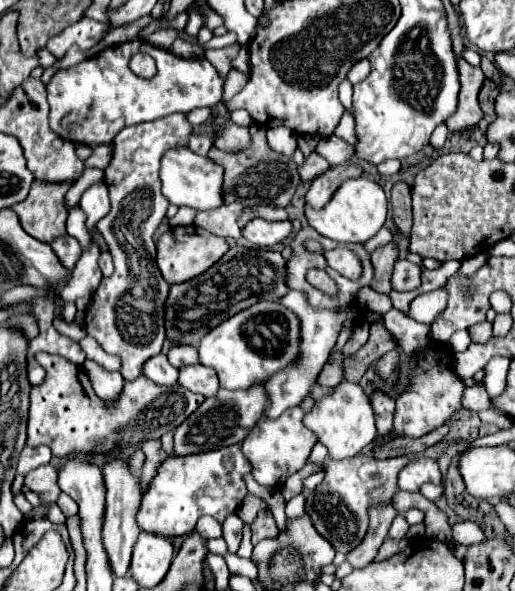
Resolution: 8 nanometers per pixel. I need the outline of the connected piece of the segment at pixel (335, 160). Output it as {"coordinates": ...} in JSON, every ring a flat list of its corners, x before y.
{"coordinates":[[329,135,329,137,323,137,317,145,317,153,323,155,331,165,341,165,345,161,349,161,353,157,353,147,343,141,341,137,337,135]]}

